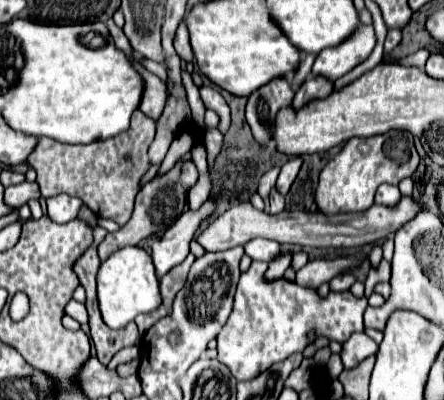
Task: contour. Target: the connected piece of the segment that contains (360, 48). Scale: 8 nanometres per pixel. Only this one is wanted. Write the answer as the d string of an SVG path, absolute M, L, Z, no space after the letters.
M358 25L358 33L354 33L354 37L348 37L342 45L334 45L334 49L324 49L318 53L312 73L336 81L362 63L372 53L374 45L376 37L372 25Z

